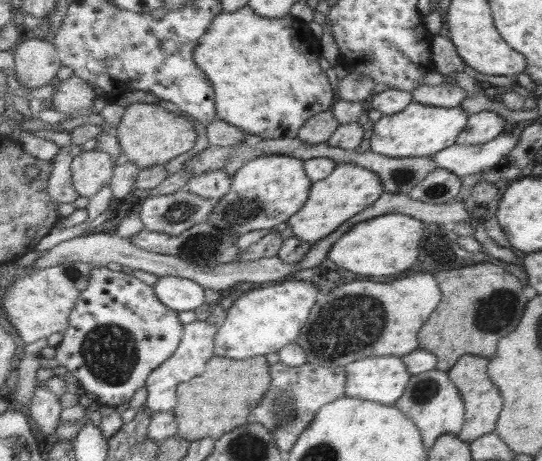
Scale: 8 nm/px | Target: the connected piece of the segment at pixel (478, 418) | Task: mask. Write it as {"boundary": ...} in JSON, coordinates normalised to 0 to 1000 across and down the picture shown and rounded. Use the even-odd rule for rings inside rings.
{"boundary":[[[852,772],[851,783],[830,805],[830,816],[849,842],[863,887],[858,924],[847,946],[867,961],[913,937],[921,924],[921,902],[928,894],[932,863],[902,816],[902,785],[906,781],[891,772]]]}

